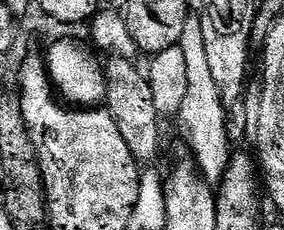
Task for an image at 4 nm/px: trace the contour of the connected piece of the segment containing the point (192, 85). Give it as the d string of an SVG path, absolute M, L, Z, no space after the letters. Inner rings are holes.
M190 16L186 20L186 28L182 28L180 37L180 47L182 56L186 56L186 100L182 100L182 108L178 115L178 121L184 125L184 138L188 141L191 157L197 166L200 167L200 173L204 175L209 183L219 183L224 177L224 170L228 167L230 149L228 150L228 114L224 102L220 99L218 84L214 84L214 76L210 73L210 63L206 57L206 44L202 44L202 24L199 17Z

